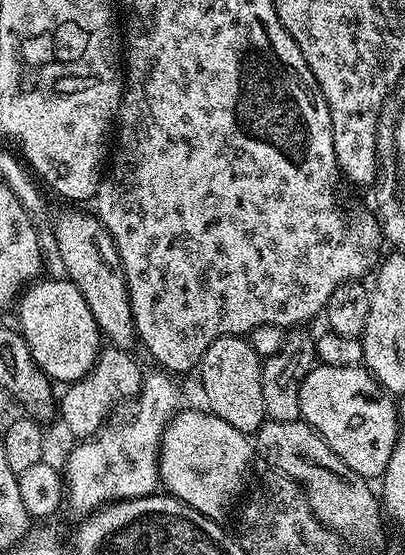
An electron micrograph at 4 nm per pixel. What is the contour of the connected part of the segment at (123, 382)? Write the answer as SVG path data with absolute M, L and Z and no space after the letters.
M104 347L89 374L62 389L63 392L57 400L57 416L58 419L63 419L64 426L75 435L75 438L95 435L112 419L122 400L130 402L138 396L145 372L144 369L139 369L139 364L133 355L135 354L126 348Z

